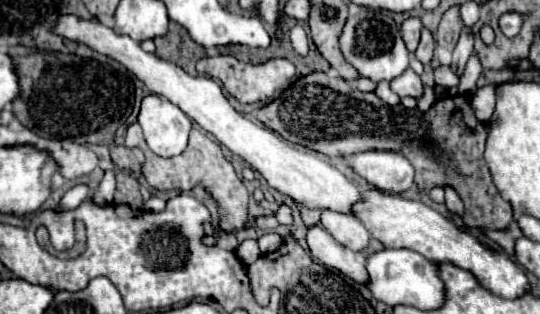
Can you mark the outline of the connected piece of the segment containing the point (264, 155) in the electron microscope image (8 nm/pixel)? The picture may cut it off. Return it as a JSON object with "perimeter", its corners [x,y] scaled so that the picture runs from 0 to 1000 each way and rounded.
{"perimeter":[[[109,51],[106,70],[98,76],[94,102],[124,121],[131,134],[146,134],[146,140],[228,204],[283,299],[306,306],[313,325],[320,325],[328,344],[335,344],[357,389],[365,389],[380,420],[394,427],[431,490],[439,490],[454,516],[461,516],[494,573],[494,586],[506,605],[531,618],[546,643],[565,650],[569,662],[587,662],[587,669],[609,662],[620,675],[650,675],[650,650],[669,634],[672,605],[691,599],[670,567],[652,576],[635,561],[624,535],[617,535],[613,522],[589,503],[589,494],[596,494],[594,487],[535,452],[483,389],[472,395],[472,389],[457,382],[450,363],[443,363],[424,331],[424,318],[413,306],[409,274],[402,261],[394,261],[394,248],[350,242],[328,204],[309,197],[309,191],[294,185],[291,172],[269,166],[257,146],[257,134],[243,127],[239,115],[217,115],[209,102],[209,89],[194,83],[180,57],[146,64],[146,51]]]}

